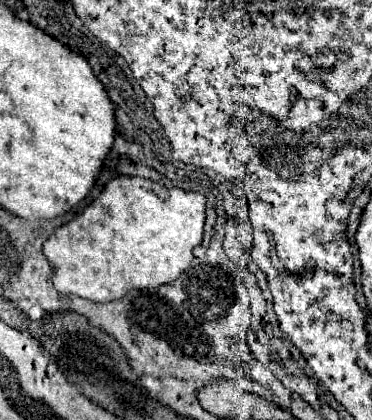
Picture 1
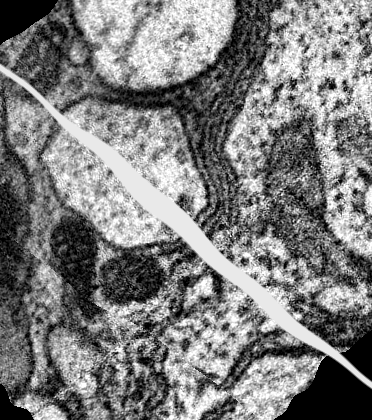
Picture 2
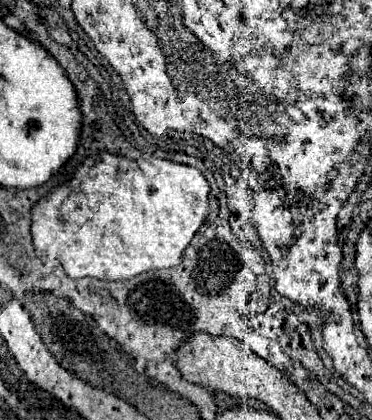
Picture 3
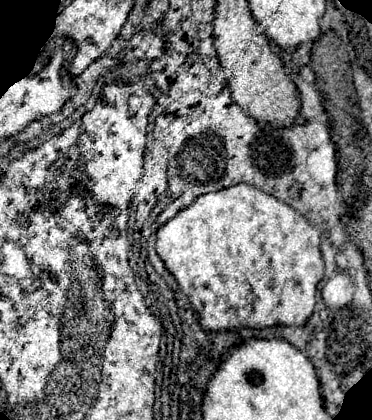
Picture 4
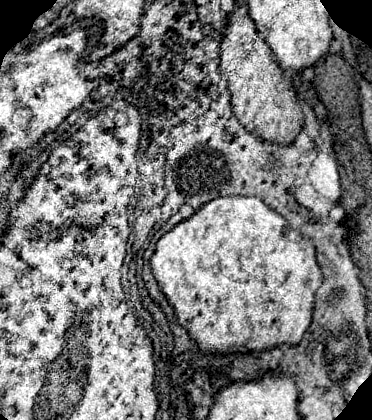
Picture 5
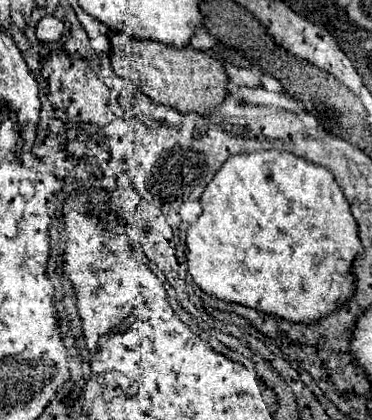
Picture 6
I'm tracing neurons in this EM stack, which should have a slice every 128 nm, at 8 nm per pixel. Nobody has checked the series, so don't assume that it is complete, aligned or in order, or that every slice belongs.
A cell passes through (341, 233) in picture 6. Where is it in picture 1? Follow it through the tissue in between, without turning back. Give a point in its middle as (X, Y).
(137, 236)

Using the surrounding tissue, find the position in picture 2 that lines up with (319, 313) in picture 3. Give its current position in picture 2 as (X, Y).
(185, 387)

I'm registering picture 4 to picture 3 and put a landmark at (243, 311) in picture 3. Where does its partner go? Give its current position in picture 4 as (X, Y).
(211, 94)

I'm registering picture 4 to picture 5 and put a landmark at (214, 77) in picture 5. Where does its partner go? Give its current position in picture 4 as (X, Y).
(211, 77)

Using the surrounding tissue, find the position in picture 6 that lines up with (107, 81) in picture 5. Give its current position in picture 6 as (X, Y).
(47, 170)

